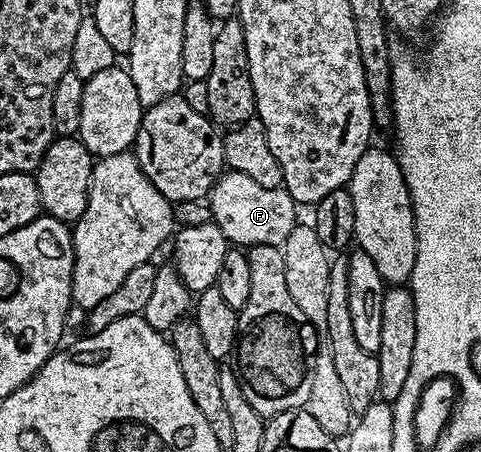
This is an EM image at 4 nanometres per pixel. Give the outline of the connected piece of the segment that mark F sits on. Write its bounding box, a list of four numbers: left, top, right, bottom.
[209,169,300,248]

